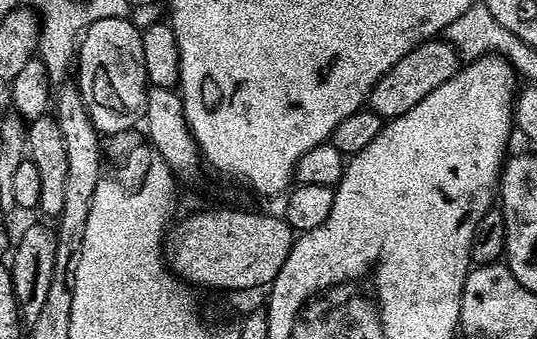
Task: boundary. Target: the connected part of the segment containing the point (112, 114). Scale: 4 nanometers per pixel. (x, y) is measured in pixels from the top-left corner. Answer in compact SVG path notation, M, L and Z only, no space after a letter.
M116 17L96 21L84 29L74 61L74 83L90 114L90 122L105 137L130 132L141 123L150 87L146 62L142 62L141 29L131 19Z

